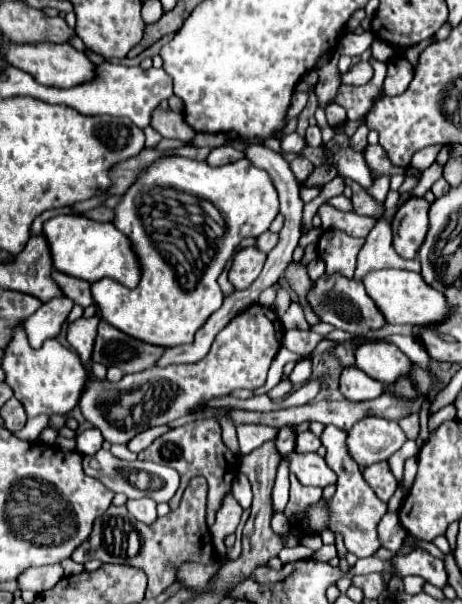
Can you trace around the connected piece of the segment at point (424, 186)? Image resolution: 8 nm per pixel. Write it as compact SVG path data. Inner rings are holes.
M434 162L427 170L423 171L419 184L411 192L400 196L398 208L411 196L423 197L431 189L432 185L442 177L442 173L443 168L437 162Z

